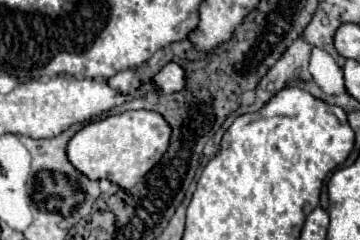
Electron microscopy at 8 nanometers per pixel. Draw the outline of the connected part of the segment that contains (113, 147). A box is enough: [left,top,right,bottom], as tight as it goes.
[66,110,170,190]

